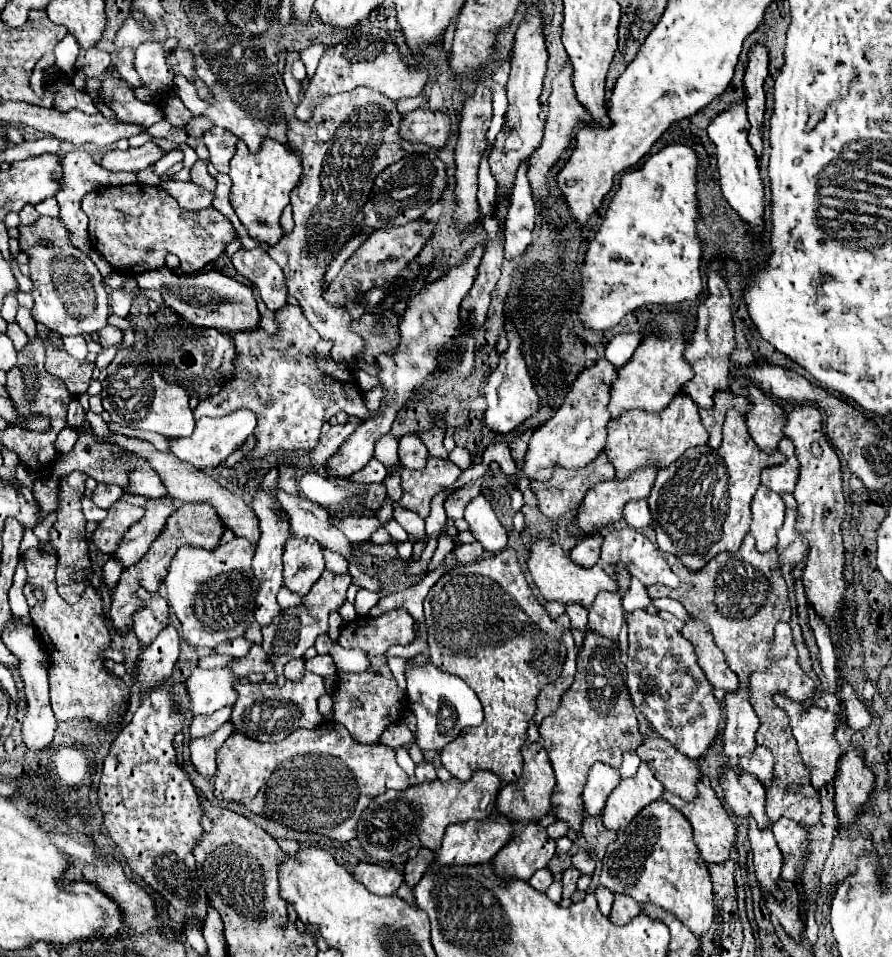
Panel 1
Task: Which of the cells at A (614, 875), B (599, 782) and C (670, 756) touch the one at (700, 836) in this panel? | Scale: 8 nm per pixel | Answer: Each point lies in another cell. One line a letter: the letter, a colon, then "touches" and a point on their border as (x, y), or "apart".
A: touches (691, 828)
B: apart
C: touches (681, 797)

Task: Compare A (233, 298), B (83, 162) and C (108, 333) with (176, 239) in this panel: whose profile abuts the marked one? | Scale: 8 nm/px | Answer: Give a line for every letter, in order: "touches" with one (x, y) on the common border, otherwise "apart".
A: touches (188, 274)
B: touches (85, 213)
C: apart

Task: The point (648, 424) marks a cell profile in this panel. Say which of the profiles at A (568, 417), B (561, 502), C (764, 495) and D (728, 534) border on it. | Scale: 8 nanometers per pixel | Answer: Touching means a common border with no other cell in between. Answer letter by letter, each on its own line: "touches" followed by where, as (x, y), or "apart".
A: touches (606, 434)
B: touches (611, 463)
C: apart
D: touches (681, 456)

